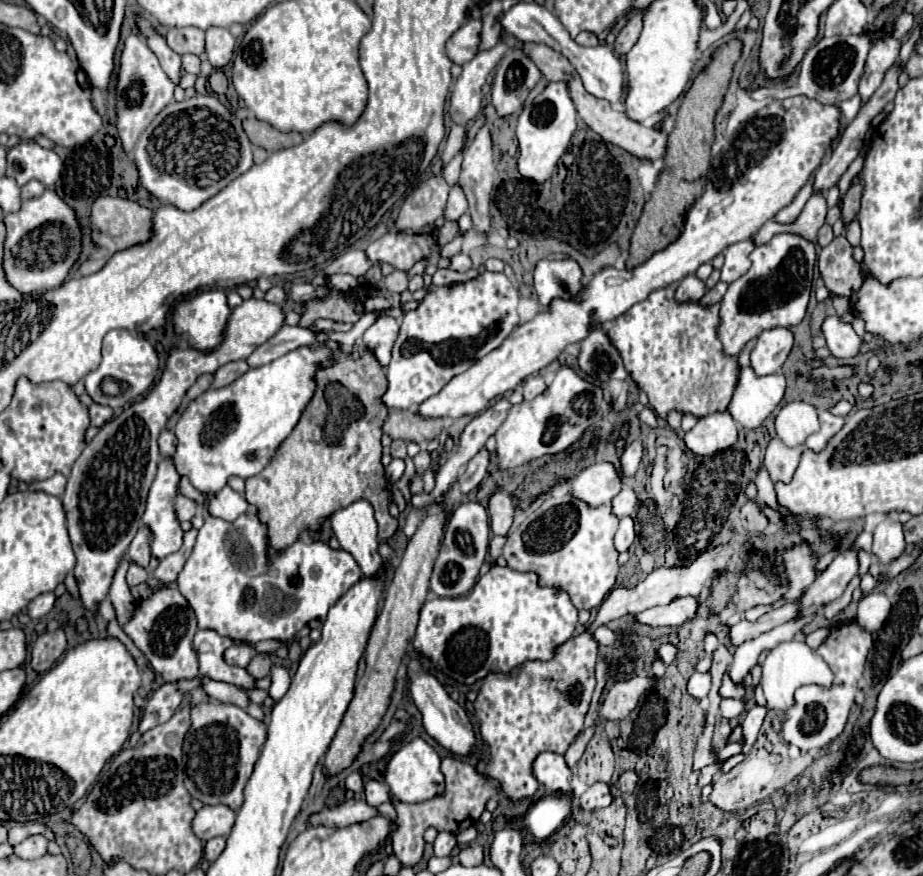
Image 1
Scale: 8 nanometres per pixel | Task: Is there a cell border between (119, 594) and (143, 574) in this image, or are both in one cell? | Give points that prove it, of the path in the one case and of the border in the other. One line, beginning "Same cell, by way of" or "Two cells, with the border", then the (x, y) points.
Two cells, with the border (130, 563), (129, 570), (126, 574), (126, 582), (127, 585), (129, 585), (129, 587), (131, 588)

